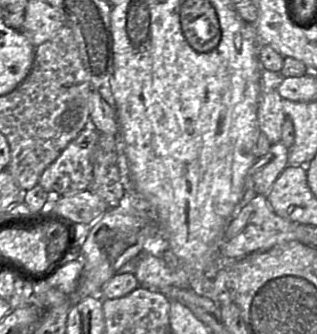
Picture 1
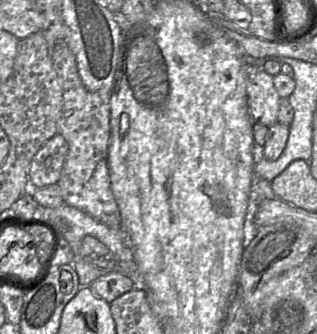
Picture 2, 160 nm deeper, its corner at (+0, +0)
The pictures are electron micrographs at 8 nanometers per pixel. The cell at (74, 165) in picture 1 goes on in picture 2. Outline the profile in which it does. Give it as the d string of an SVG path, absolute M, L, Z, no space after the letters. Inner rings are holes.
M56 134L42 145L29 166L30 189L58 183L68 149L68 143L60 134Z

